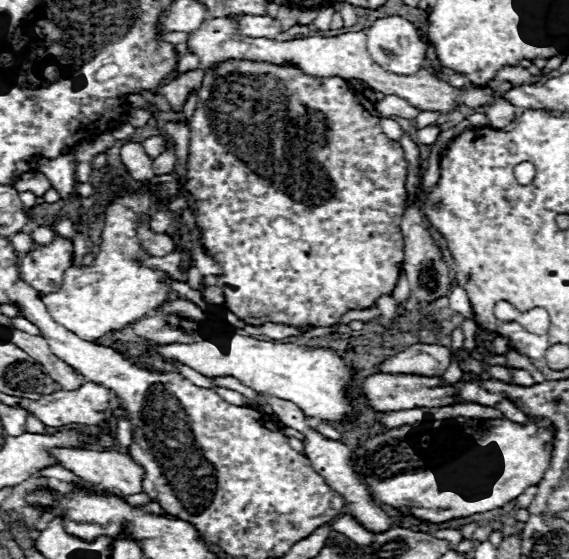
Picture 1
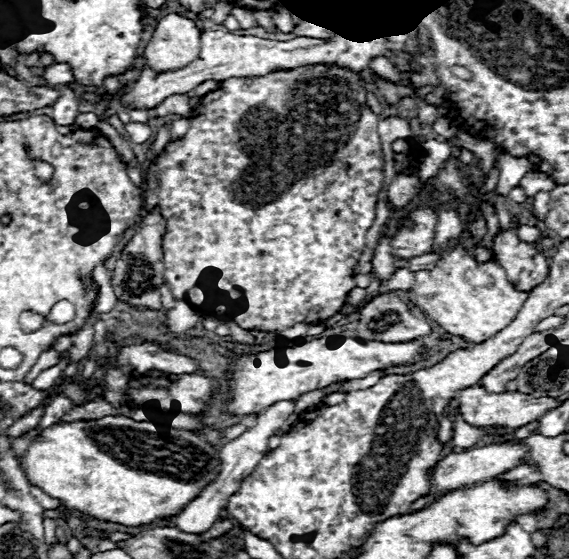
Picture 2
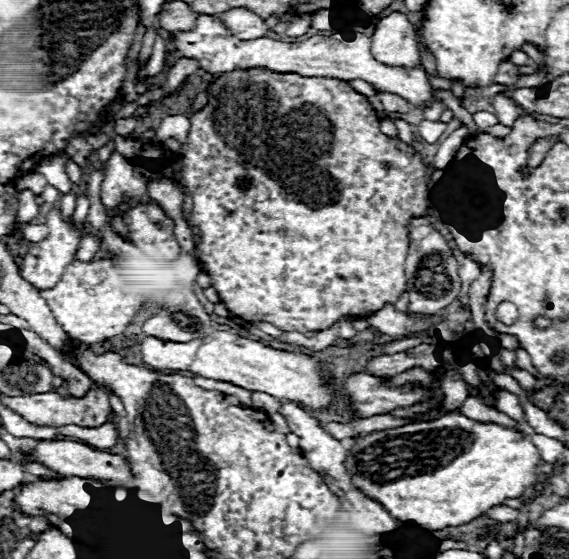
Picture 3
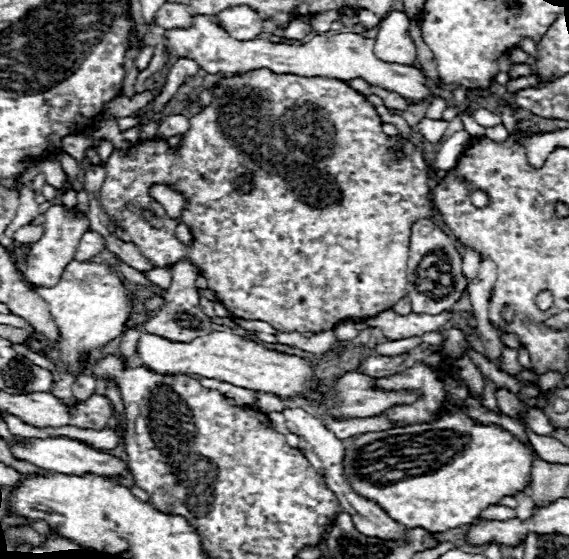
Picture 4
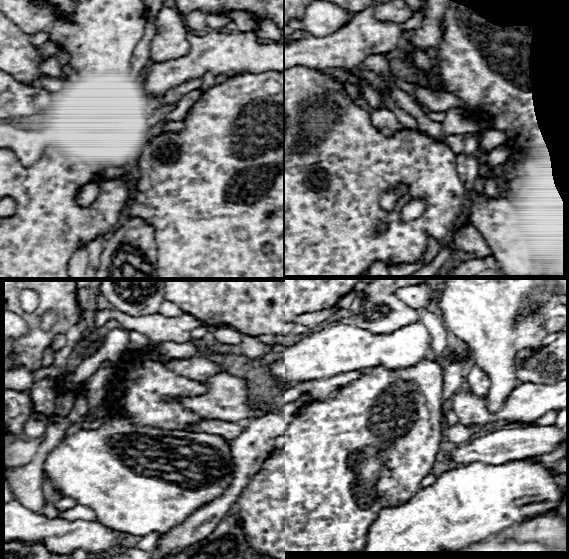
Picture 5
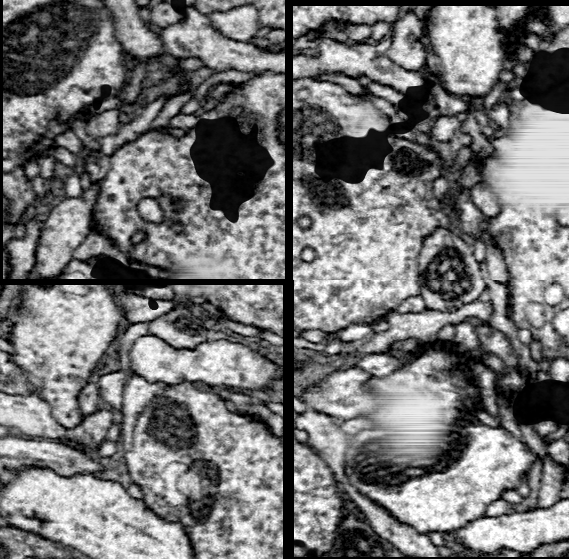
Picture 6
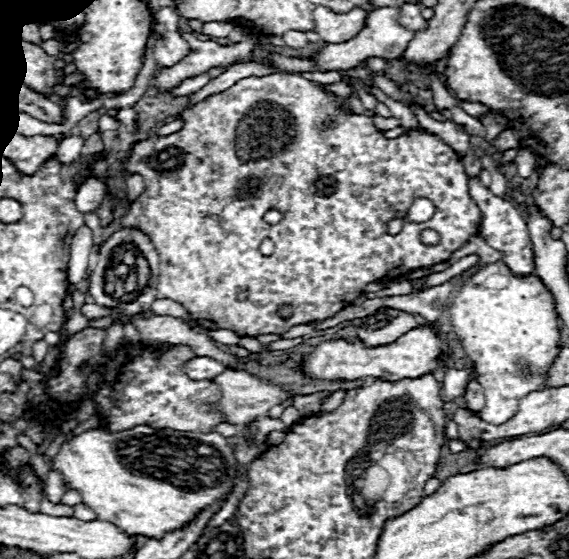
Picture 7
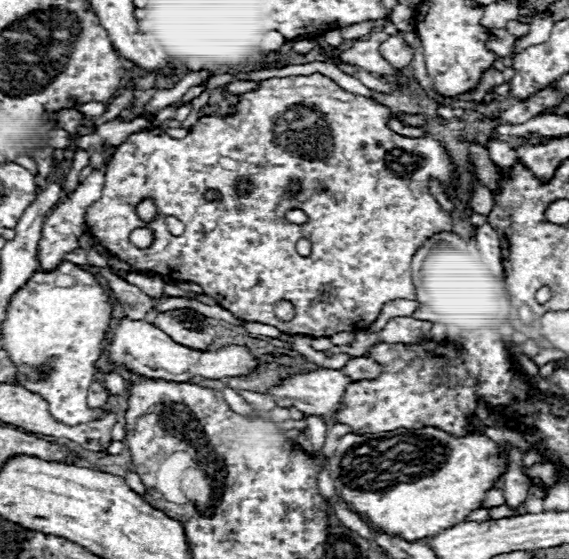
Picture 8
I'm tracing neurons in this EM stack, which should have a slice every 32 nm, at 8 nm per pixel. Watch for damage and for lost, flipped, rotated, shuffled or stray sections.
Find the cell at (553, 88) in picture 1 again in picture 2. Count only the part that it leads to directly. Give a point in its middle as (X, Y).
(0, 95)

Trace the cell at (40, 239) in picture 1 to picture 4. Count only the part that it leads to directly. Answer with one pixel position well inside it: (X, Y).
(29, 234)

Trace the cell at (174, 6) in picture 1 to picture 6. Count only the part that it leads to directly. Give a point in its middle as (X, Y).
(163, 15)

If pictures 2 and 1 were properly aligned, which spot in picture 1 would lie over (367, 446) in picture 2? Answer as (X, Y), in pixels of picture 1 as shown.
(201, 446)

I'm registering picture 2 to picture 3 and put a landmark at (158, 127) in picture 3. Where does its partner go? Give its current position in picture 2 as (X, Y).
(410, 127)

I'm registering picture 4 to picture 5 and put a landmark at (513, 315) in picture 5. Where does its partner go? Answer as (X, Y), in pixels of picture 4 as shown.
(52, 323)

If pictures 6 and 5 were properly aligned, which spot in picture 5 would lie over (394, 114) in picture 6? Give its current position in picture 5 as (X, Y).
(180, 106)

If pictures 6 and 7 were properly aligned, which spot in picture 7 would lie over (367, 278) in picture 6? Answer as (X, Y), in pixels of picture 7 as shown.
(209, 273)

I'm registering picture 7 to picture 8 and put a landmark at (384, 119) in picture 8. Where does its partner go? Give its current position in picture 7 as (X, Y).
(184, 119)

